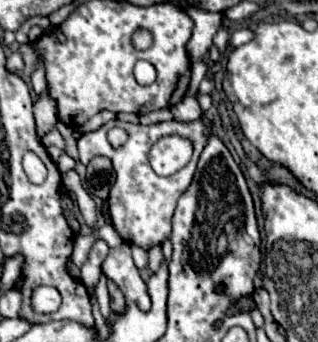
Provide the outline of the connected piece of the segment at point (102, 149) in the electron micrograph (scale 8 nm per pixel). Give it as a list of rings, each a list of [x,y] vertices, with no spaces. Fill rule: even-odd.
[[[112,120],[112,122],[104,124],[104,126],[100,126],[98,130],[86,132],[86,134],[82,134],[78,138],[78,152],[80,152],[80,162],[82,164],[88,165],[95,156],[108,156],[112,160],[112,166],[114,166],[114,172],[116,172],[116,182],[114,182],[114,186],[110,190],[110,198],[108,198],[112,224],[120,232],[120,236],[124,240],[128,240],[130,244],[134,242],[136,246],[142,246],[146,250],[152,248],[154,244],[162,244],[162,240],[170,236],[170,220],[172,220],[176,202],[182,196],[182,192],[190,186],[194,170],[196,170],[198,156],[200,156],[200,152],[204,148],[202,138],[198,138],[192,144],[194,154],[192,154],[190,162],[182,170],[178,170],[176,174],[162,178],[150,168],[148,152],[150,152],[150,148],[154,146],[154,142],[158,138],[172,136],[172,134],[176,134],[176,136],[208,136],[210,134],[210,124],[204,124],[202,120],[188,122],[188,124],[170,120],[170,122],[144,126],[144,124],[128,124],[128,122]],[[112,126],[120,126],[120,128],[124,128],[128,132],[128,140],[120,148],[112,148],[108,138],[106,138],[106,134],[108,134],[108,130]]]

